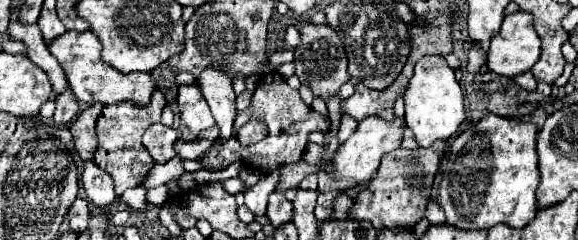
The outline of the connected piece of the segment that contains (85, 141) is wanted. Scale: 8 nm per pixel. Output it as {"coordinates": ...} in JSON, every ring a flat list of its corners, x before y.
{"coordinates":[[101,103,91,105,89,109,81,111,79,117,73,121,71,125,71,133,73,133,73,141,75,141,75,149,81,155,83,161,93,161,95,149,97,149,97,133,95,133,95,121,101,113]]}

